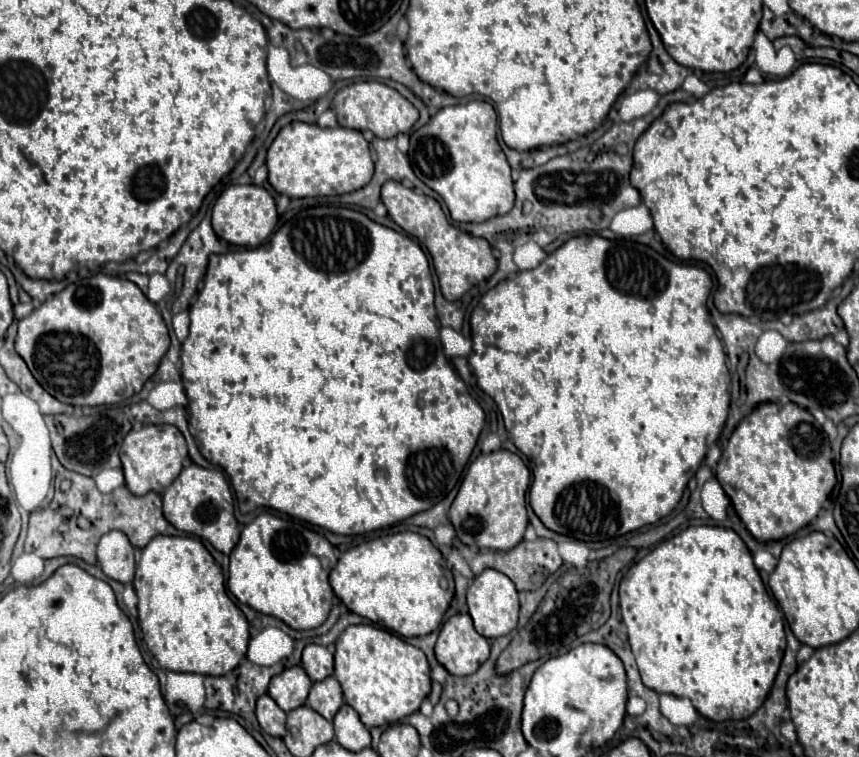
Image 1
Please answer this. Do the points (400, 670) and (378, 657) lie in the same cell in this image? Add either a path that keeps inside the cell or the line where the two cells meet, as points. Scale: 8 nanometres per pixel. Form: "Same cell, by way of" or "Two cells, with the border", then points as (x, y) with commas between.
Same cell, by way of (389, 662)

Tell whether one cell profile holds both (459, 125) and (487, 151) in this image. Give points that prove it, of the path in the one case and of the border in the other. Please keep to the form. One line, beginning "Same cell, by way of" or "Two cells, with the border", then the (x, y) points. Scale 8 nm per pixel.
Same cell, by way of (470, 144)

